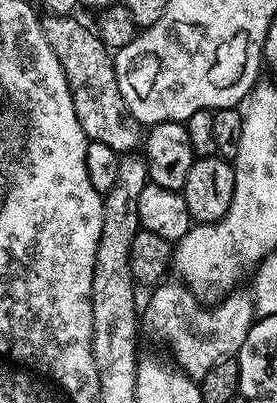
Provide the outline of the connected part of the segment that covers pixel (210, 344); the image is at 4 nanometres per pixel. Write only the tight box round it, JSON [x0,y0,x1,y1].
[143,282,255,382]

